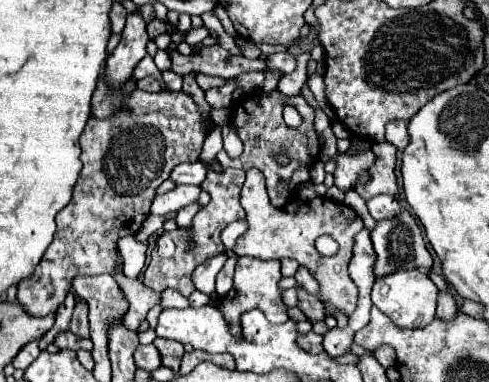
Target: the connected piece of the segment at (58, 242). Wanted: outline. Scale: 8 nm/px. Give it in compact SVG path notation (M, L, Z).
M133 90L125 104L127 110L113 118L89 118L87 122L81 136L83 170L73 186L73 198L57 214L57 232L41 264L17 290L19 304L31 316L55 314L75 276L115 274L117 240L141 228L157 186L169 178L177 164L199 160L209 126L215 126L215 122L203 118L195 100L185 92Z

